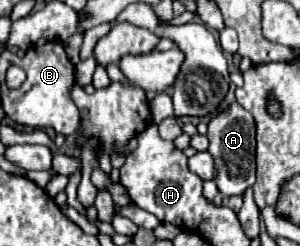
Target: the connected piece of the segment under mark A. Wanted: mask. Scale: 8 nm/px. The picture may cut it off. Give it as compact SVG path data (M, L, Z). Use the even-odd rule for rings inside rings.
M238 102L230 104L228 110L216 114L214 118L210 118L208 122L208 140L210 140L210 148L208 152L214 156L216 160L216 184L218 190L224 196L234 196L234 194L244 194L244 190L248 186L254 184L256 180L256 164L254 164L254 154L256 154L256 126L254 126L254 116L242 108Z

